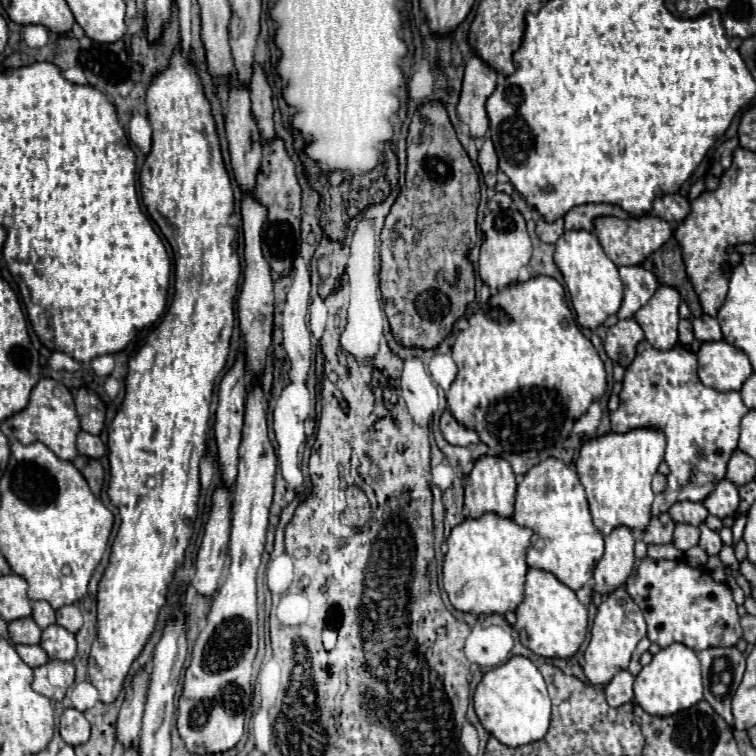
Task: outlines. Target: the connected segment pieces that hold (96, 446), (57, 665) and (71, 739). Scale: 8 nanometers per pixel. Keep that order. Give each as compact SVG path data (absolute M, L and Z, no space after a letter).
M80 430L80 434L78 434L78 452L82 456L88 456L88 458L102 458L102 454L106 452L106 446L102 444L102 440L98 436Z
M48 660L34 670L32 688L42 696L60 702L74 682L74 664L62 660Z
M66 708L60 718L60 734L66 744L78 746L90 738L90 722L76 708Z

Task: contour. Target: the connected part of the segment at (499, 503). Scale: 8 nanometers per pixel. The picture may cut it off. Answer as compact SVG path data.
M480 456L466 476L466 508L472 518L486 512L512 516L516 480L510 464L500 456Z

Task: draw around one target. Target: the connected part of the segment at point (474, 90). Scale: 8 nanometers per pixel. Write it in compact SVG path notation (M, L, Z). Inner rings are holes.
M472 56L466 62L462 94L458 102L458 118L470 128L472 138L480 138L488 132L490 120L486 116L486 100L496 88L496 70L486 66L480 58Z

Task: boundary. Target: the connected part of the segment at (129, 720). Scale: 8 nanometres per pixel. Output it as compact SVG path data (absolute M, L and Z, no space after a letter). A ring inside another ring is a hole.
M140 670L132 684L126 688L126 700L122 704L118 724L116 724L116 738L128 748L134 742L138 742L142 714L144 714L144 702L146 702L146 688L148 688L148 672Z

